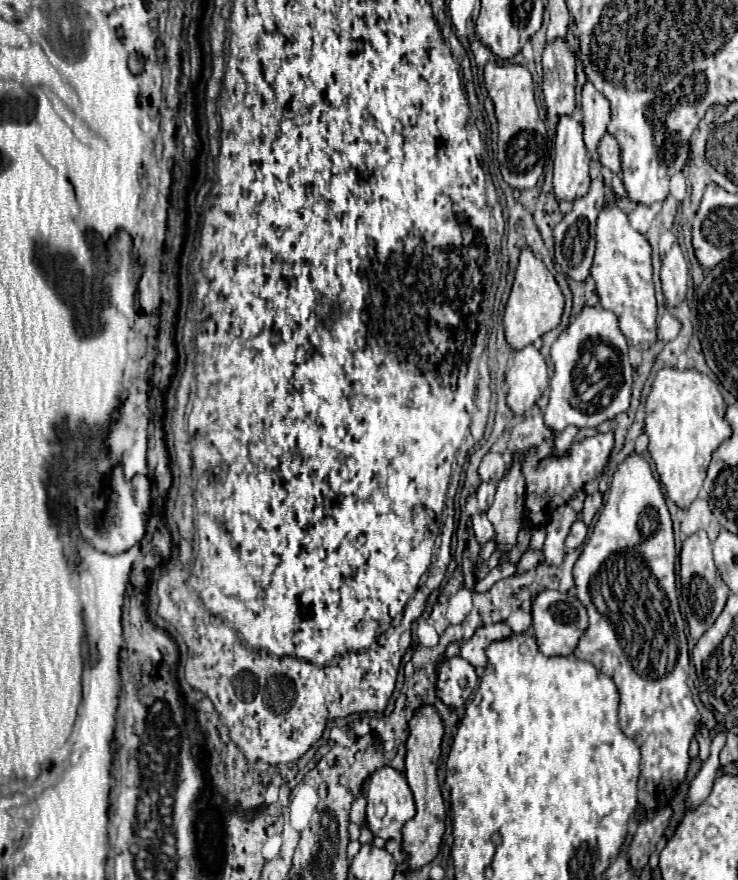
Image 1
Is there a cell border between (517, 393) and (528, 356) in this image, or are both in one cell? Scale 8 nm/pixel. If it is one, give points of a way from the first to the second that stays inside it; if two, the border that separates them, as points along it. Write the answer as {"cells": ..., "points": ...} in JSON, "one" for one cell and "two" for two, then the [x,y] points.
{"cells":"one","points":[[525,376]]}

